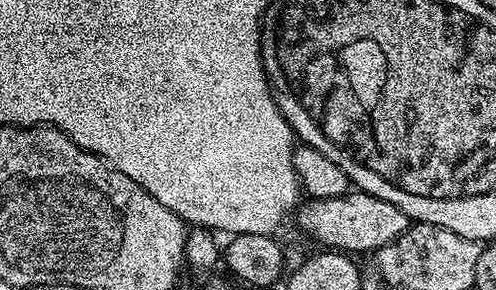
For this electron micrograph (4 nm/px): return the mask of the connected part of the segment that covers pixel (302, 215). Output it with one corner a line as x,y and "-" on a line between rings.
348,191
342,193
340,197
327,199
313,197
304,200
298,206
298,217
300,227
313,240
320,241
323,244
320,246
326,247
331,251
342,251
348,255
360,255
359,253
367,253
367,255
374,254
375,250
385,247
389,243
393,243
393,239
397,239
409,227
409,219
405,215
405,211
401,211
401,207
393,207
393,203
385,203
373,195
358,191

